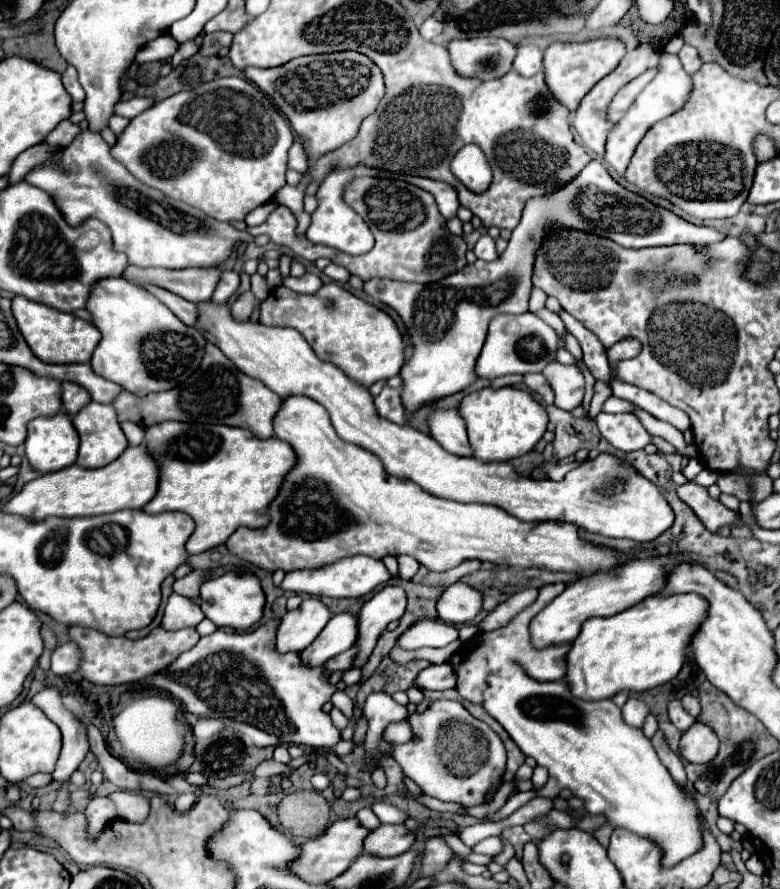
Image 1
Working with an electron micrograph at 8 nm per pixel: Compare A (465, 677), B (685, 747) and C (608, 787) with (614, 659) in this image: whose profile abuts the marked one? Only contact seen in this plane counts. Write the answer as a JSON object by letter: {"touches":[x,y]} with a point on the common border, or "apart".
{"A":{"touches":[565,661]},"B":"apart","C":{"touches":[580,698]}}

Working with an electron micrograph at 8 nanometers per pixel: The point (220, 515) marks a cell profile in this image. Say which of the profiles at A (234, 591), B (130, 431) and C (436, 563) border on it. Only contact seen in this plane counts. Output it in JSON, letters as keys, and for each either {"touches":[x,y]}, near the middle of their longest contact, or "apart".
{"A":"apart","B":{"touches":[144,435]},"C":{"touches":[273,495]}}

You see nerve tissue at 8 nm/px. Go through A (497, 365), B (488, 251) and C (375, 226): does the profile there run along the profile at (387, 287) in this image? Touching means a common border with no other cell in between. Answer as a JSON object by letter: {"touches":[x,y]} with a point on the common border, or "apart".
{"A":{"touches":[487,333]},"B":{"touches":[488,261]},"C":{"touches":[416,282]}}

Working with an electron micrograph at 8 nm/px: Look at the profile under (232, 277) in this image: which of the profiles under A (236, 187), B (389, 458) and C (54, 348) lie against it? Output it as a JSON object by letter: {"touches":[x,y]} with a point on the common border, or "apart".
{"A":"apart","B":{"touches":[218,304]},"C":"apart"}

